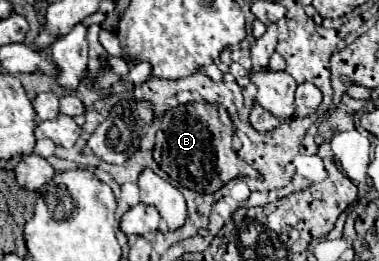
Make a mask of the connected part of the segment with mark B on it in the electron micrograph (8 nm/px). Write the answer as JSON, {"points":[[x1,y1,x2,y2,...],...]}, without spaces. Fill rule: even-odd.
{"points":[[194,102,180,104,178,108,172,108,164,114,164,120,156,132,154,160,174,182,202,194,214,194,230,180,242,176,262,180,262,174,258,170,254,170,236,156,236,152,232,150,232,136,232,120,228,112,220,106]]}

